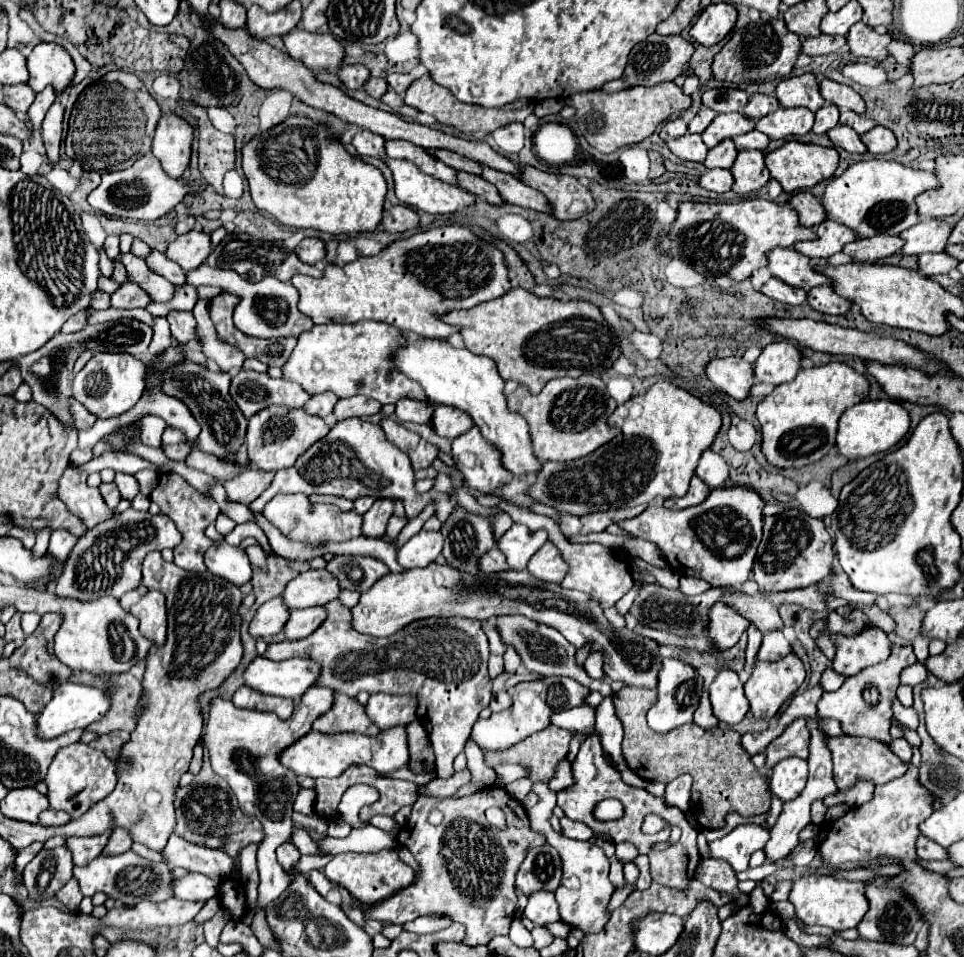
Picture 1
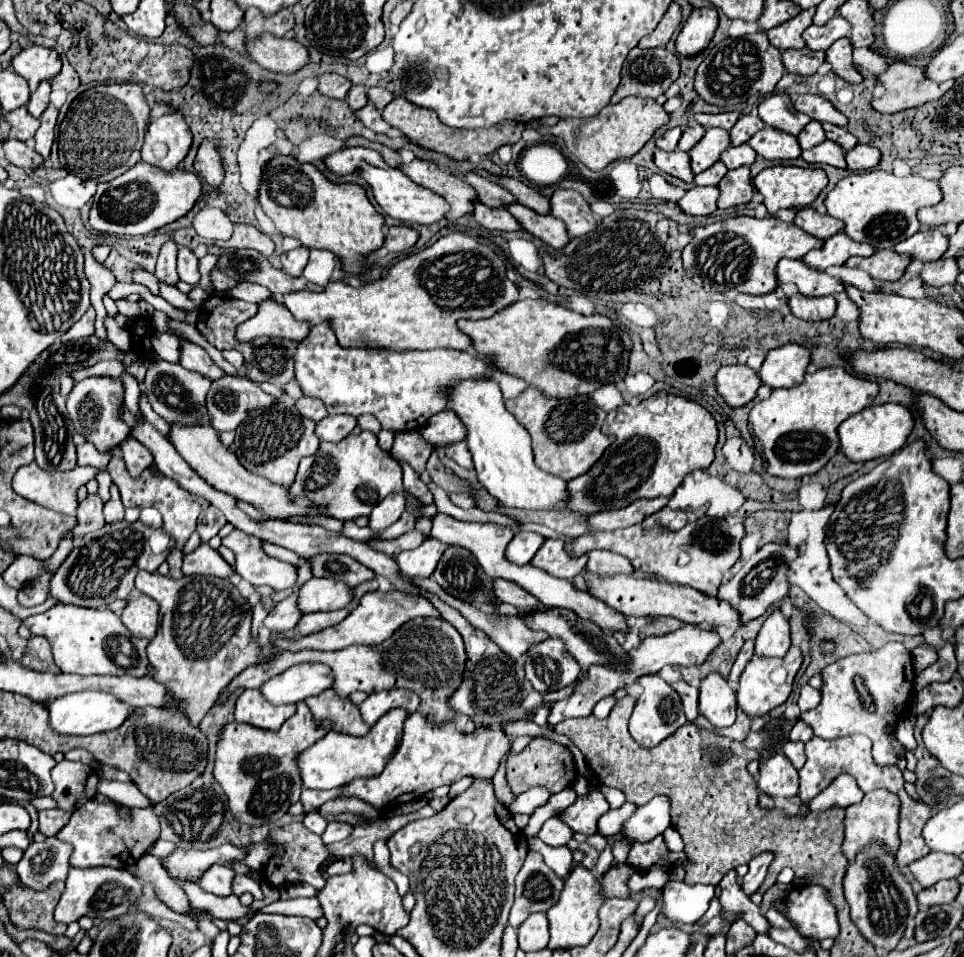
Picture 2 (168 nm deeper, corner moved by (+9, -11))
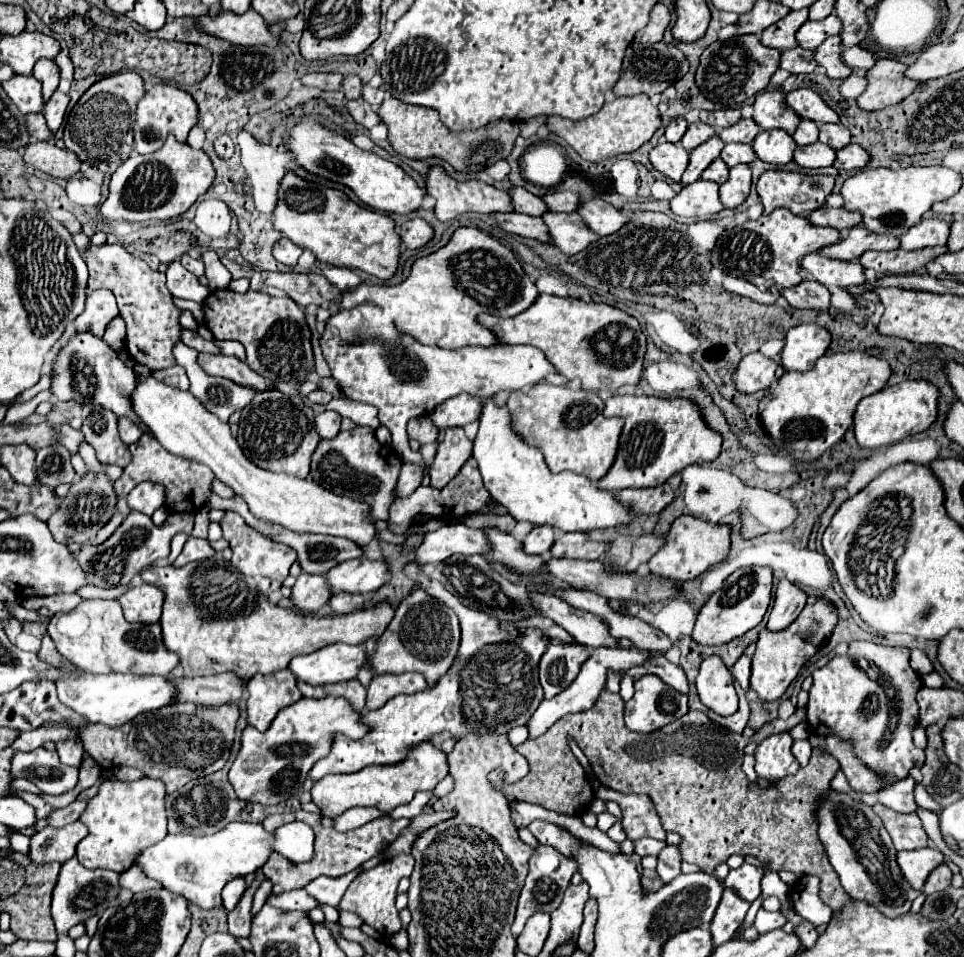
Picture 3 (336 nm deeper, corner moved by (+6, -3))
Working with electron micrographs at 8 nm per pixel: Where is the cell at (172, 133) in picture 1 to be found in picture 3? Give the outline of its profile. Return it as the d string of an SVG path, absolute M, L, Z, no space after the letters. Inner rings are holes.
M155 84L145 94L143 102L139 102L139 112L135 120L135 150L139 154L151 154L165 144L169 134L173 134L179 142L185 142L195 122L197 122L197 104L187 92L171 84Z

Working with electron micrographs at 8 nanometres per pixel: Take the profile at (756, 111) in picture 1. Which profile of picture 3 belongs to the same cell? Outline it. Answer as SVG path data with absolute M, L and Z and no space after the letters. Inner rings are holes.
M747 118L747 120L739 120L737 124L729 126L729 128L723 128L719 132L719 138L723 142L753 142L753 138L759 134L759 126L753 122L753 118Z

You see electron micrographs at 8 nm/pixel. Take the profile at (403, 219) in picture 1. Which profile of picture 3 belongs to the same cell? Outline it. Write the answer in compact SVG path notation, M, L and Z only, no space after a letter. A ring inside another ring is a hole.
M413 218L401 226L401 244L405 248L421 248L433 238L433 228L423 220L423 218Z

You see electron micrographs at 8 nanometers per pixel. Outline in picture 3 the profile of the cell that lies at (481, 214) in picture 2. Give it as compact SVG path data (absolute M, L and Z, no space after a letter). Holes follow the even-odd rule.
M497 212L491 216L507 232L535 238L539 242L549 242L549 230L541 222L539 216L529 216L529 214L521 214L521 212Z

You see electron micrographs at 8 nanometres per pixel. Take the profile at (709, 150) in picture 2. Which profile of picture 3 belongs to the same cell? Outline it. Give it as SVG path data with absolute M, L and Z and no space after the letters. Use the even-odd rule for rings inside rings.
M715 134L707 142L699 144L695 150L691 150L689 166L687 166L687 170L685 170L683 178L681 178L681 184L691 184L691 182L699 180L701 172L705 170L705 166L711 164L715 158L719 158L723 146L725 146L725 142Z

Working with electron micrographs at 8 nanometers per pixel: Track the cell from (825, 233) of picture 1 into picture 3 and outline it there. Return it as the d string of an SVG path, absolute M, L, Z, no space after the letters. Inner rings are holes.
M855 226L849 230L847 238L843 242L823 246L819 254L835 260L855 260L867 250L895 250L899 248L899 240L895 236L883 236L883 234L871 234L863 226Z

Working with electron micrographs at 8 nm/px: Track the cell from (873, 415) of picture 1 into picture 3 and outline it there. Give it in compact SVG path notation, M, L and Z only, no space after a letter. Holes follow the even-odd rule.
M905 380L893 388L887 386L875 392L873 396L863 398L853 414L853 430L857 444L861 448L871 448L871 450L887 448L891 444L905 440L907 436L923 432L937 416L937 398L939 390L935 390L935 386L925 380Z

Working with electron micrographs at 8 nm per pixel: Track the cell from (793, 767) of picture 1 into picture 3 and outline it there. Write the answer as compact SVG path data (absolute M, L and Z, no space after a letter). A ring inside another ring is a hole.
M789 732L775 734L759 742L755 750L755 772L769 782L779 782L785 776L795 774L799 770L799 762L795 762L791 746L793 738Z

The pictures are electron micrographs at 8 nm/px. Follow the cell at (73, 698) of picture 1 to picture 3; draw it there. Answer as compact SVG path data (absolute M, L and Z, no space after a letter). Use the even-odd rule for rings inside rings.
M85 674L83 678L63 678L57 682L57 696L59 700L83 716L87 722L95 724L101 722L109 728L121 726L133 720L141 712L153 712L173 702L175 690L169 680L163 676L131 676L131 674L105 674L105 676L91 676Z

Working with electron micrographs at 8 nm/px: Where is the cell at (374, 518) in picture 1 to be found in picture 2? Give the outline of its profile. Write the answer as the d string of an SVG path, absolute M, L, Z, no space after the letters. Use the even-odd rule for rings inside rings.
M404 492L400 494L388 494L388 498L384 498L370 514L370 530L374 532L382 532L386 530L390 524L394 524L400 514L406 508L406 496Z

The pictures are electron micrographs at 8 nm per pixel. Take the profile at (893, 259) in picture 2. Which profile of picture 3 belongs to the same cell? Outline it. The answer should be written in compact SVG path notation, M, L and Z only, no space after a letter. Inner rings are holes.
M945 246L921 248L921 250L889 250L889 252L867 252L859 258L863 268L873 268L879 274L911 274L931 262L935 256L947 252Z

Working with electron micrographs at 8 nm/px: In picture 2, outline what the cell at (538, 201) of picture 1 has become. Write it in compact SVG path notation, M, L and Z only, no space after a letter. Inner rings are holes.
M512 204L512 206L508 206L508 210L514 218L518 218L518 222L522 224L524 230L528 230L532 236L540 238L544 244L552 246L554 250L560 250L570 242L568 232L564 230L564 222L560 222L552 214L542 216L522 204Z

